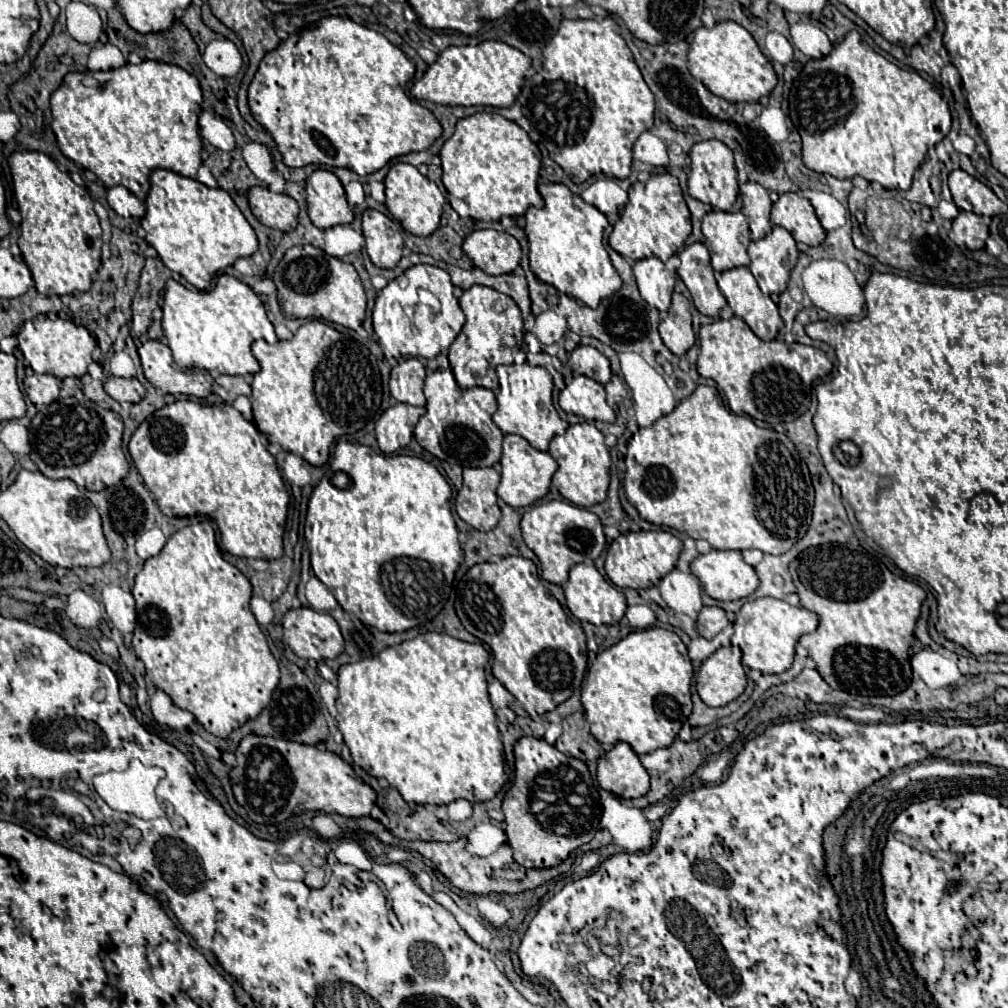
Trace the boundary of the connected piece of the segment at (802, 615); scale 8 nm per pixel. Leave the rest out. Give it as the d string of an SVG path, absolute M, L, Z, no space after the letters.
M756 598L740 608L732 626L732 644L742 650L742 664L760 670L762 674L780 674L792 666L798 638L816 630L818 616L806 608L790 606L778 598Z

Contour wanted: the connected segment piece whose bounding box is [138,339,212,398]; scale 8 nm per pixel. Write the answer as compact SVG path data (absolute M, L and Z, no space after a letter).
M146 340L140 348L140 362L146 380L164 394L186 394L206 398L212 394L212 378L202 370L180 370L174 366L170 348L160 340Z

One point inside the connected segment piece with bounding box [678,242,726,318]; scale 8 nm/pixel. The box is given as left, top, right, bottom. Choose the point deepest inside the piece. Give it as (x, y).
(695, 270)

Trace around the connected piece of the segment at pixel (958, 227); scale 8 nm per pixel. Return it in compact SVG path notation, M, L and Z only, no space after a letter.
M960 212L952 222L950 240L966 250L984 248L988 238L988 226L980 220L980 216L972 212Z

